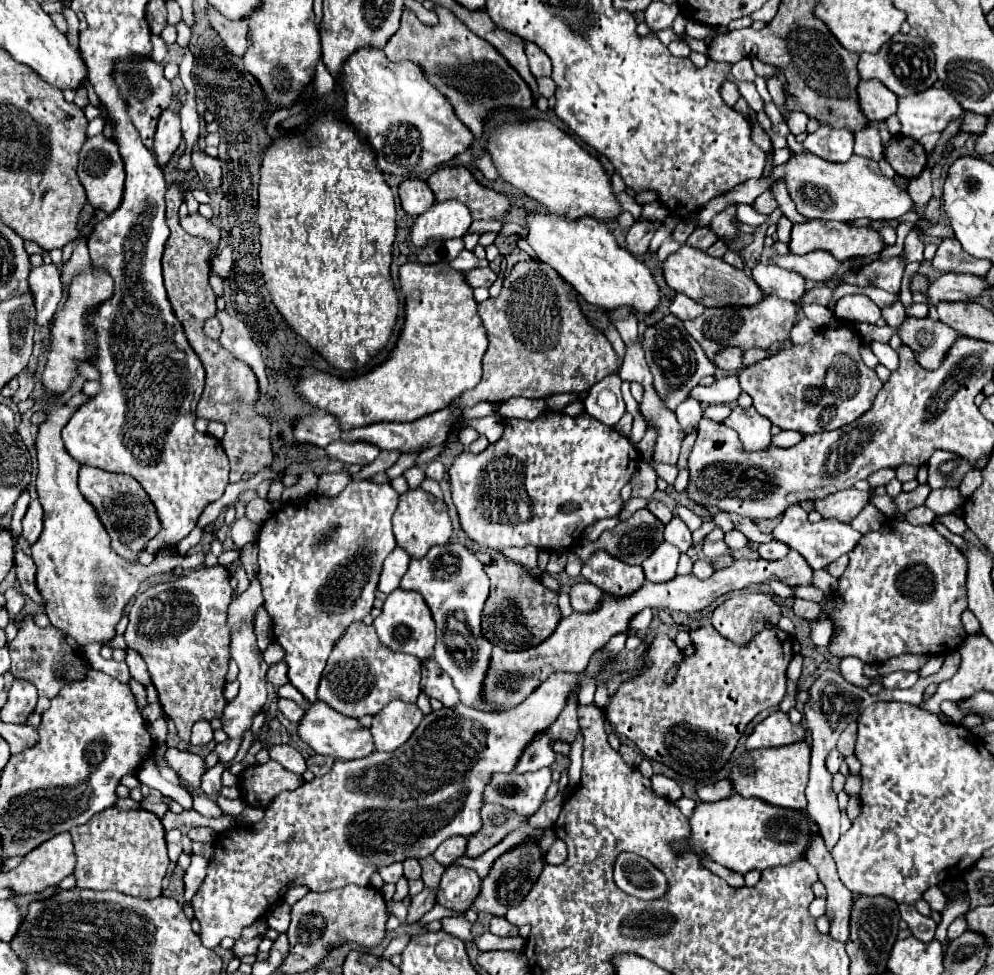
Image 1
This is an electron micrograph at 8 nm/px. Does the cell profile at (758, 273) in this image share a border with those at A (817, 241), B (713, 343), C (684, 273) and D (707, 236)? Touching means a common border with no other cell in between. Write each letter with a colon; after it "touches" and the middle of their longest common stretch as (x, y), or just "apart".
A: apart
B: touches (785, 298)
C: touches (756, 284)
D: apart

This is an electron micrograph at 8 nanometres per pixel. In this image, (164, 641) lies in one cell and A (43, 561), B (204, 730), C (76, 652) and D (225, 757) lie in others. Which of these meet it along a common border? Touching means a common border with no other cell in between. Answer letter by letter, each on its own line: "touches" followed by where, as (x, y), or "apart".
A: touches (134, 596)
B: touches (193, 725)
C: apart
D: touches (228, 627)

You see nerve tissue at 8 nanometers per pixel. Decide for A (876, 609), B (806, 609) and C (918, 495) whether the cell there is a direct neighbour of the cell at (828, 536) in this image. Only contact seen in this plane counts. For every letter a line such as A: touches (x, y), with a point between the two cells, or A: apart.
A: touches (856, 544)
B: apart
C: apart

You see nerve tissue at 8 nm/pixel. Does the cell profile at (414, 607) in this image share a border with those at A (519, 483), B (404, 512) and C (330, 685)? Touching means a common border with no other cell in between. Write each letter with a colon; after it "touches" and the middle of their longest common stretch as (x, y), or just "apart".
A: apart
B: apart
C: touches (392, 648)

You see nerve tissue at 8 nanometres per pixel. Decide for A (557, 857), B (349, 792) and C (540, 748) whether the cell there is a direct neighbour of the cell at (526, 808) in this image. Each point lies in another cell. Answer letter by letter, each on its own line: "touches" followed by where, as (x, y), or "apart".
A: apart
B: touches (489, 780)
C: touches (530, 771)

